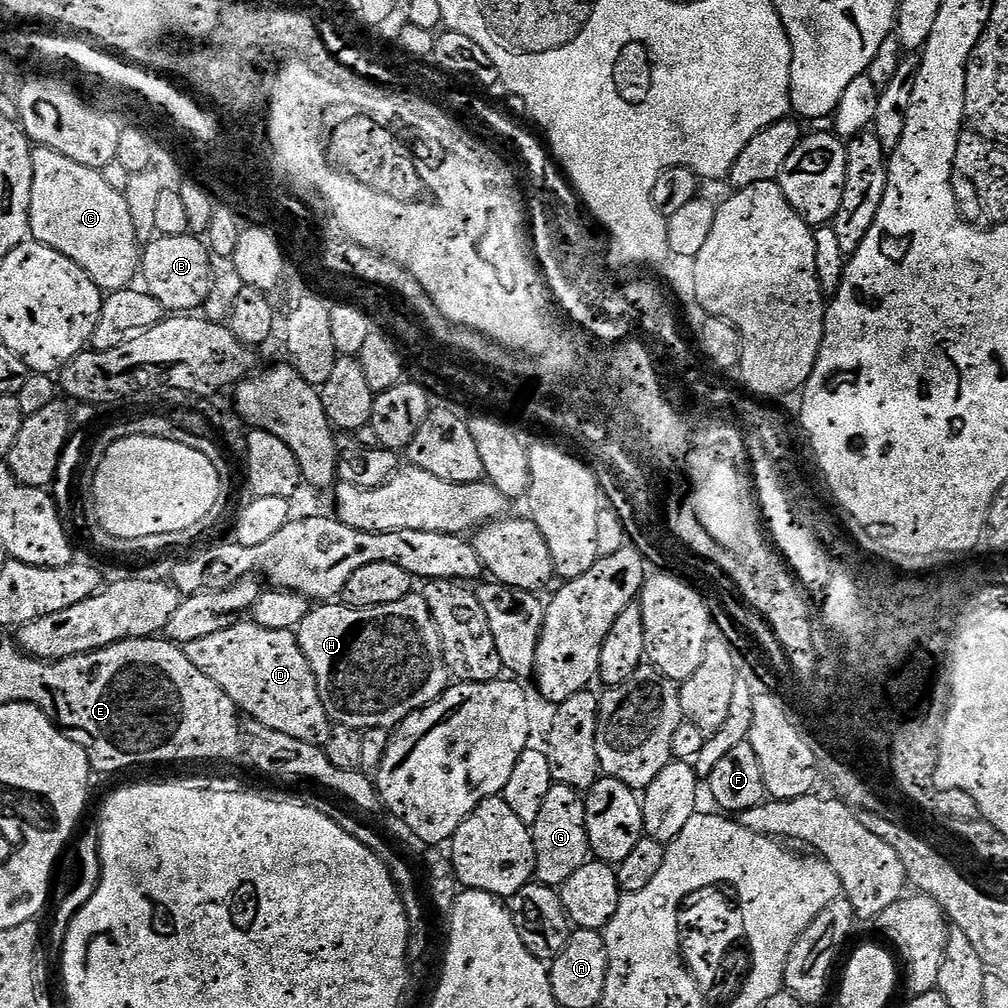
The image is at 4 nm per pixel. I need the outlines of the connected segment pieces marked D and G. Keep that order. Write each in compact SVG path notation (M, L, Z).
M237 622L226 630L218 630L218 634L194 638L194 642L183 645L183 650L190 662L219 686L245 717L301 742L323 746L326 738L330 738L334 725L326 714L326 706L322 706L310 662L302 654L295 631L266 630L251 622Z
M553 783L546 802L538 814L538 822L530 825L534 854L536 855L535 879L548 887L559 889L583 864L589 863L588 831L586 830L585 797L565 784Z

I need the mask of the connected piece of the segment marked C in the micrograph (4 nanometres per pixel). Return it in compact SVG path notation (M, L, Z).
M49 148L32 149L32 193L28 211L31 239L58 250L70 258L105 293L127 288L137 279L142 255L141 241L136 238L134 224L130 222L130 208L122 192L106 182L103 171L87 168Z

